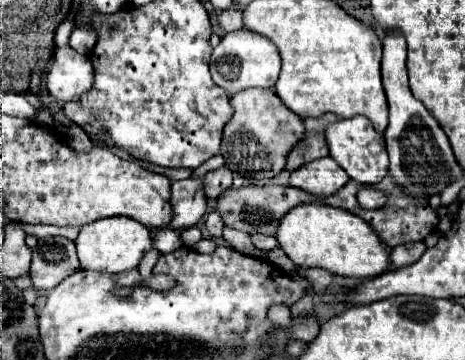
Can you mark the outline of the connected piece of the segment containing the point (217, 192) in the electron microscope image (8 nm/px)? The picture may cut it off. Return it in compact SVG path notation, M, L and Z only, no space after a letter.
M225 166L205 174L205 192L209 198L219 198L227 188L231 188L231 184L233 184L233 176Z

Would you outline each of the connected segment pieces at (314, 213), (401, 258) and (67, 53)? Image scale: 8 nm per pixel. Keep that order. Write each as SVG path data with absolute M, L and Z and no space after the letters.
M301 204L301 208L287 212L277 228L277 240L301 268L317 266L339 276L375 278L389 266L389 248L383 246L377 232L363 218L327 204Z
M417 242L417 244L401 244L397 248L391 250L391 262L399 268L399 266L407 266L407 264L413 264L417 262L423 252L427 250L427 246L423 242Z
M65 20L55 32L55 58L51 60L51 70L45 74L47 90L55 100L69 102L77 100L93 86L93 64L89 58L77 54L69 46L71 24Z

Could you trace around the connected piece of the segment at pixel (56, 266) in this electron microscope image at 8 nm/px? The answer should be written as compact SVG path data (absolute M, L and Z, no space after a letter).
M57 236L53 240L41 240L33 248L31 280L35 288L51 290L79 268L81 266L77 260L75 244L63 236Z

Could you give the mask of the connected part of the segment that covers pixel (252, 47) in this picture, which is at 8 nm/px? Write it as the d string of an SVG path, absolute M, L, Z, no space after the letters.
M235 30L221 38L211 56L211 76L229 94L247 88L273 88L281 72L281 56L277 46L265 36L251 30Z

